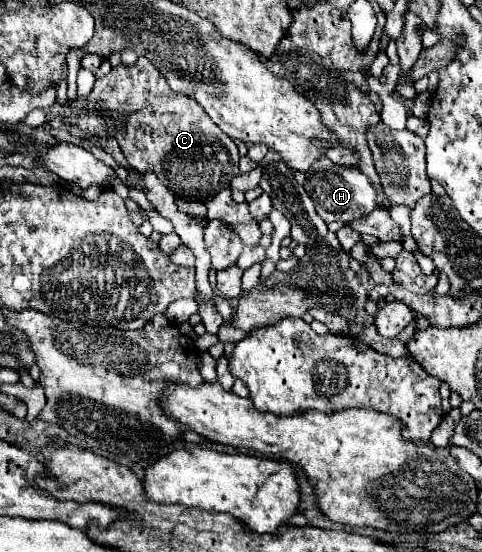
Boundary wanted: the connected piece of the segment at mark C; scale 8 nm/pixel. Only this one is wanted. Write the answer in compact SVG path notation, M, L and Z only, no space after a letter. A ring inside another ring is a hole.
M141 56L133 66L119 64L119 68L113 68L107 76L95 80L91 94L87 98L81 96L75 104L91 106L91 100L99 100L97 104L105 108L105 114L127 120L127 128L117 136L127 162L141 174L153 172L177 198L205 202L205 198L213 198L219 190L229 188L231 180L239 174L239 152L235 142L213 124L207 112L193 98L173 92L165 76L161 76L161 72L145 56Z

